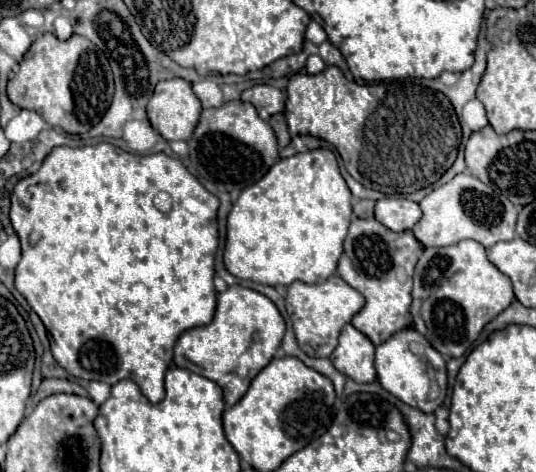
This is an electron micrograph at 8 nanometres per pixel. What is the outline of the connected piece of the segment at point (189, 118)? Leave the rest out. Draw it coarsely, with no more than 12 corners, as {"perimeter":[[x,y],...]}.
{"perimeter":[[185,79],[159,81],[147,105],[153,129],[187,141],[201,101]]}

